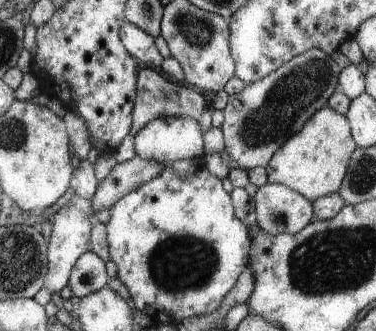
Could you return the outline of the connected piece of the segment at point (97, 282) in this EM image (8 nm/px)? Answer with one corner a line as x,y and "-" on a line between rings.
93,251
83,253
75,261
68,281
73,296
83,299
83,297
87,297
109,284
110,277
105,263
106,261
95,255

